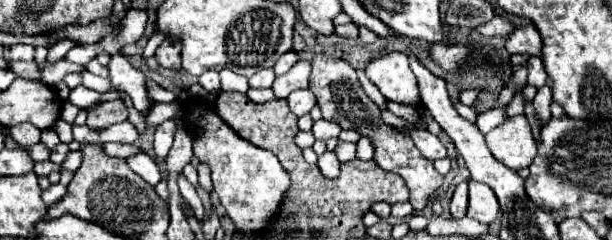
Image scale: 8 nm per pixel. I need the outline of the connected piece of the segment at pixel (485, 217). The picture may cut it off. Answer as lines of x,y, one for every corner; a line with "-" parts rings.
469,181
469,207
467,217
477,219
481,223
491,223
499,213
497,197
489,189
489,185
483,185
479,181

